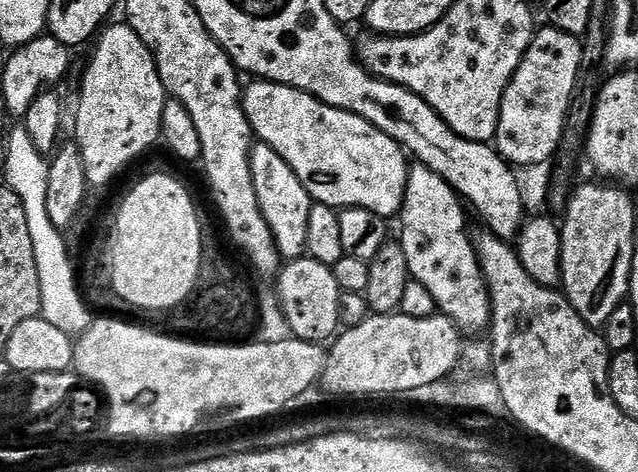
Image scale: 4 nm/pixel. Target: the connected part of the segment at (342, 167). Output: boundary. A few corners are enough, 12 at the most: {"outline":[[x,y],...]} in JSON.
{"outline":[[252,83],[252,134],[312,200],[402,211],[403,147],[369,120]]}

